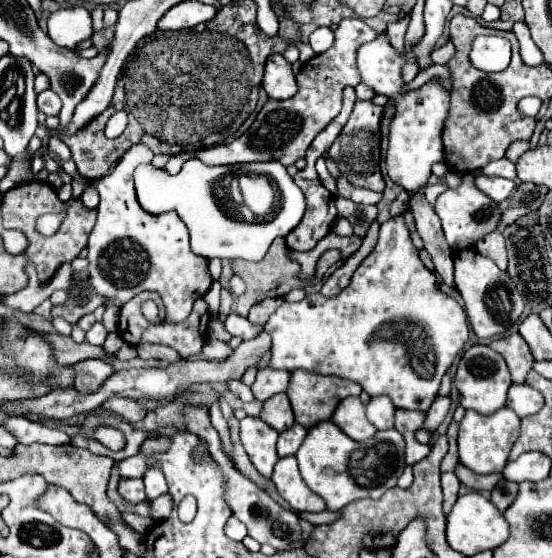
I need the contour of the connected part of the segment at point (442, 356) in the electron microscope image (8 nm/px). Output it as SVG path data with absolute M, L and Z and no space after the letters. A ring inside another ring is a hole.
M400 215L380 225L380 239L374 251L356 269L346 289L332 299L314 293L298 303L284 303L274 311L264 329L272 335L270 365L274 369L306 369L320 375L340 375L362 385L370 397L388 395L394 407L418 411L430 409L442 375L468 341L468 319L462 305L436 289L436 277L422 265Z

